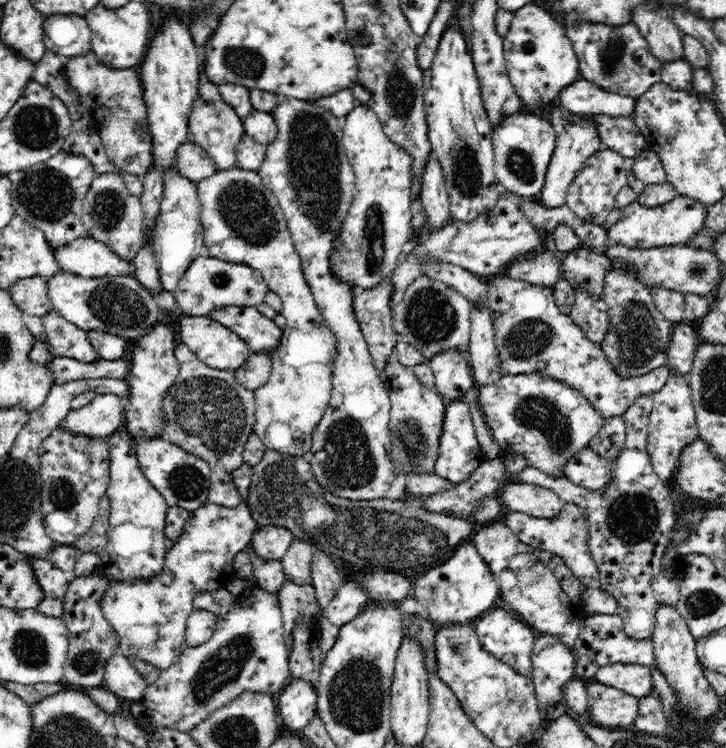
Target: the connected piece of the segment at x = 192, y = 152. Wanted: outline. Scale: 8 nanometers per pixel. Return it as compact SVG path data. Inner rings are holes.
M188 140L176 150L176 156L175 170L194 183L208 179L218 171L210 155Z

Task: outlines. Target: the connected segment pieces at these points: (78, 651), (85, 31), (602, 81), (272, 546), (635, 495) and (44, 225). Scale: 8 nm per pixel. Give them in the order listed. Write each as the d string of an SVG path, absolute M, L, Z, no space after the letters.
M102 571L86 577L76 577L70 582L61 617L69 630L69 652L64 665L63 678L66 678L70 684L83 688L103 685L106 663L119 652L118 633L98 608L109 587L110 581Z
M72 14L47 15L44 34L46 48L69 59L91 51L92 31L85 17Z
M566 15L559 21L576 53L579 74L598 88L616 92L620 96L637 98L643 92L648 92L650 86L661 81L662 63L650 52L647 40L634 23L618 26L590 23L572 19L572 15Z
M266 525L254 531L250 545L262 559L280 561L294 540L295 536L291 530Z
M650 395L638 396L626 409L622 416L626 425L625 447L613 465L612 480L603 489L586 489L566 477L552 477L530 466L511 476L515 482L552 490L564 503L576 504L583 510L589 530L587 543L599 570L600 589L617 600L618 614L624 621L623 632L634 640L651 638L658 610L653 594L653 579L664 562L676 518L670 490L654 472L646 450L652 409Z
M62 150L47 162L12 172L11 199L15 214L25 218L39 228L51 249L67 246L74 240L86 236L81 221L86 193L97 173L84 155L67 153Z

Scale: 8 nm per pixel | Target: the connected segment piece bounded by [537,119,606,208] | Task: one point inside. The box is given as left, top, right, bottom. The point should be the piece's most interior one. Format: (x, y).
(575, 142)

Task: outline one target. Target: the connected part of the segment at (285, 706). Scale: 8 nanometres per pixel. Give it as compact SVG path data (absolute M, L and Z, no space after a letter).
M292 679L275 697L286 732L299 732L317 716L317 692L311 682Z

